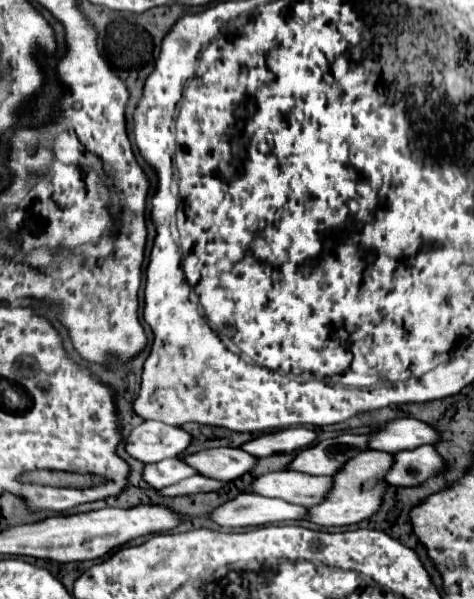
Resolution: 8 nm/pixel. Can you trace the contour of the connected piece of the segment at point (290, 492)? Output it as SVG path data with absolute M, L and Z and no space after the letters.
M274 471L274 473L264 473L258 479L254 479L244 489L244 493L276 497L294 505L310 507L310 505L320 503L324 495L330 491L330 487L332 487L330 477L300 475L298 471Z

